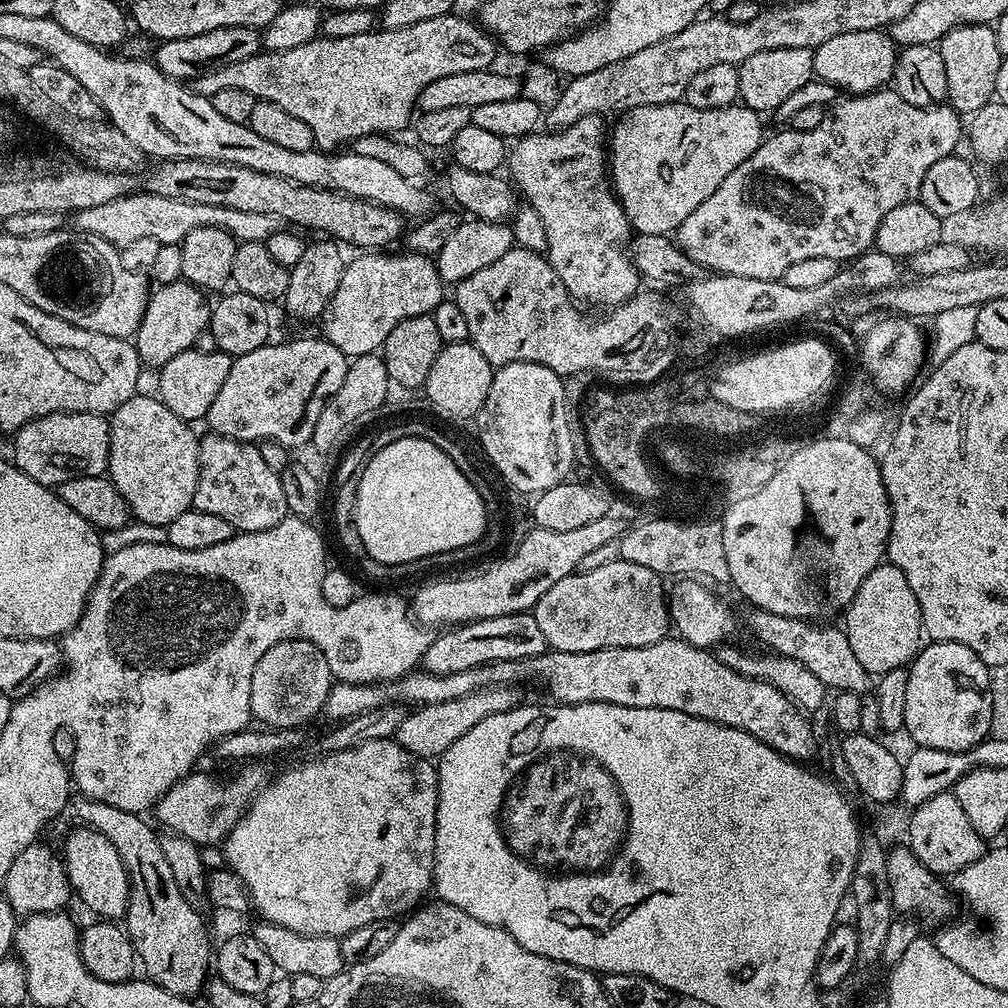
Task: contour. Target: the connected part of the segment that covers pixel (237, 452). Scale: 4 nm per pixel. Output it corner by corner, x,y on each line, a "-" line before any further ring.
215,434
207,435
199,437
198,462
200,469
198,470
198,486
194,490
192,507
202,510
206,514
214,514
225,522
230,522
230,526
237,533
261,532
270,530
275,524
281,524
285,516
289,515
289,510
286,506
286,498
282,494
280,473
270,470
270,466
266,466
259,447
247,440
235,440
229,436

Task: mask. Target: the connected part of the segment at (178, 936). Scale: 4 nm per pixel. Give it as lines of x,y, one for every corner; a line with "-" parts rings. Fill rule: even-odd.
76,799
71,801
70,812
80,819
77,821
83,827
102,834
102,838
118,850
118,858
122,858
122,866
126,866
126,931
143,971
144,968
148,971
145,972
147,979
162,986
162,990
170,990
170,994
199,997
210,976
214,944
208,941
208,928
201,913
186,902
182,890
178,890
174,882
174,874
170,874
170,862
166,862
166,854
162,854
157,829
152,829
139,812
127,812
100,801

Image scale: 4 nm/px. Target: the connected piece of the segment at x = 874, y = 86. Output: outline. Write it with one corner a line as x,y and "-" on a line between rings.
850,30
850,34
837,34
814,49
812,71
815,79
830,82
844,94
878,92
891,81
897,55
898,46
887,31

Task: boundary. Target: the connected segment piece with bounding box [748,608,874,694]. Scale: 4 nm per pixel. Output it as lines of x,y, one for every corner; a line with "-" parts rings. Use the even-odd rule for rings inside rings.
752,608
749,613
748,624
757,640
768,647
765,649
778,656
794,658
794,662
802,662
802,666
812,671
825,689
864,694
873,687
873,677
864,669
862,662
858,662
843,627
827,628
824,624
816,624
820,622
795,620
782,614
770,614
770,610
761,608

